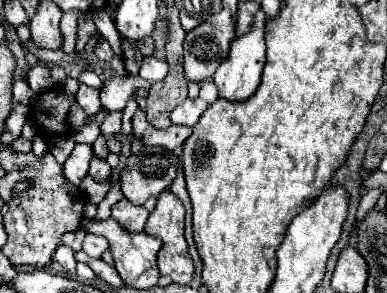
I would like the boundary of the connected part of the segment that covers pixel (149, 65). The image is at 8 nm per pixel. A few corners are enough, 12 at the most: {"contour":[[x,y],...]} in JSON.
{"contour":[[145,56],[139,74],[149,84],[167,76],[165,60]]}

